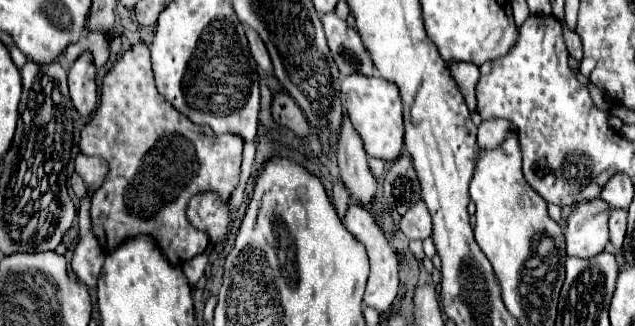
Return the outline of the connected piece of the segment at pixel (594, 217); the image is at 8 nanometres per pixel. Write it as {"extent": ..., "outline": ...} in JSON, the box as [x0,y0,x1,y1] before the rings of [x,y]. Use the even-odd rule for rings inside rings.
{"extent":[565,198,609,258],"outline":[[[601,198],[573,204],[571,216],[567,216],[565,220],[567,256],[593,258],[603,252],[605,244],[609,242],[607,216],[609,204],[605,204],[605,200]]]}

